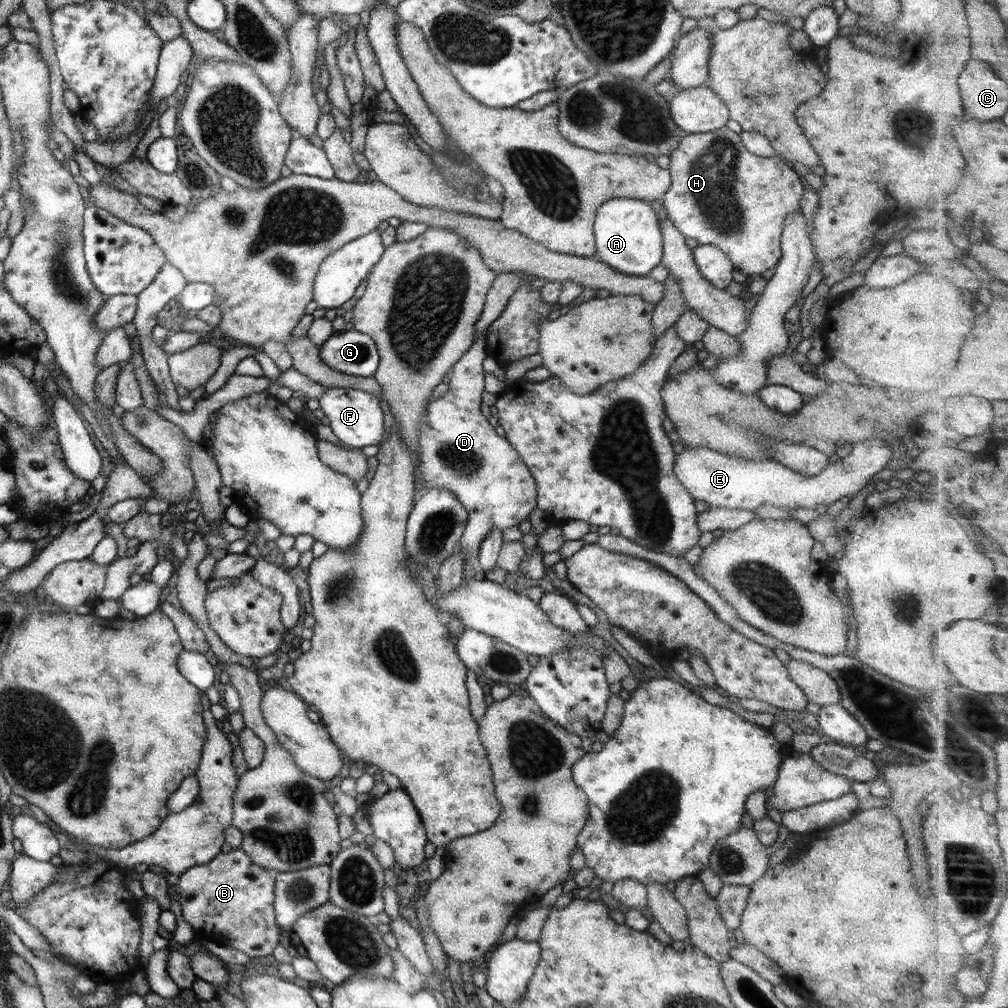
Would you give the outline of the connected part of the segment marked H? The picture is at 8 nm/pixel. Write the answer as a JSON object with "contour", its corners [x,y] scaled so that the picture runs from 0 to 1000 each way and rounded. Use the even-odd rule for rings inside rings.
{"contour":[[[715,125],[715,127],[705,129],[701,132],[682,133],[682,135],[672,143],[672,146],[665,152],[663,157],[664,167],[662,167],[662,169],[664,170],[666,181],[664,187],[656,194],[656,201],[658,207],[660,207],[660,210],[663,212],[663,217],[670,223],[670,227],[672,227],[679,236],[688,236],[693,243],[711,244],[711,246],[723,256],[726,265],[728,267],[731,266],[735,272],[740,272],[740,274],[756,272],[759,268],[768,266],[771,262],[771,258],[773,258],[775,254],[773,236],[775,236],[775,228],[777,228],[777,218],[779,218],[783,212],[794,210],[795,208],[793,198],[795,198],[797,188],[801,187],[796,179],[796,175],[791,174],[783,162],[777,160],[770,154],[758,159],[751,154],[745,153],[735,144],[734,136],[725,131],[720,125]]]}

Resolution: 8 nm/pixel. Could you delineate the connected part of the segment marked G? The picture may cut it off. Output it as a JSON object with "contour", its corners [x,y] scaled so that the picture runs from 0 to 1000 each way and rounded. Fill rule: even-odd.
{"contour":[[[353,327],[332,329],[315,344],[316,356],[327,366],[352,374],[368,374],[376,359],[373,341]]]}

